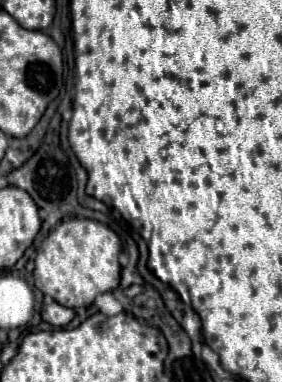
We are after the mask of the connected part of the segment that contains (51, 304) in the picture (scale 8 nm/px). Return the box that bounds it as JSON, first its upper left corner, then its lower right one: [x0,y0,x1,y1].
[42,296,74,326]

